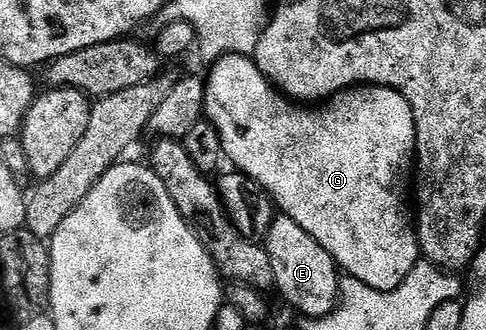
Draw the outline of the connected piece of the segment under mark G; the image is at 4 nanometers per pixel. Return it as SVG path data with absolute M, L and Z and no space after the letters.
M228 54L225 58L213 65L211 73L206 78L206 100L204 112L208 121L218 128L218 136L222 136L222 148L224 157L229 163L233 162L235 169L241 174L250 176L269 196L272 197L279 213L290 216L298 228L306 228L326 252L335 260L337 267L347 277L364 281L370 288L378 290L392 290L398 288L407 279L407 274L415 268L421 260L420 241L416 235L416 223L414 210L410 205L410 183L414 178L414 155L416 152L416 125L414 124L414 112L410 112L410 104L398 92L394 92L385 86L353 86L347 90L341 90L338 96L333 96L323 104L315 108L309 108L304 104L297 104L293 99L283 95L269 82L266 76L256 67L255 61L247 54Z

